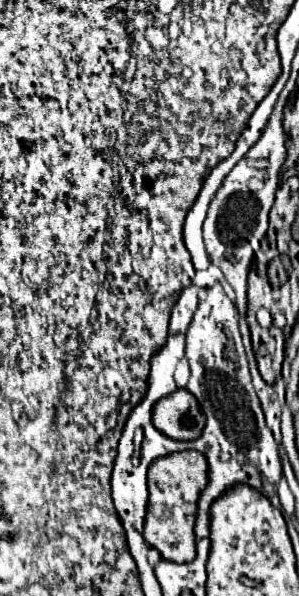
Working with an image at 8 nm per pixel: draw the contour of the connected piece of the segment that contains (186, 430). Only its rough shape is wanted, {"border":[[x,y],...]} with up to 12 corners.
{"border":[[186,389],[160,399],[154,427],[170,439],[194,441],[206,415]]}

